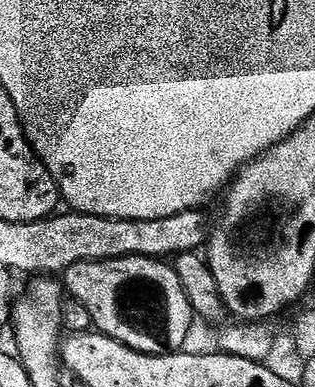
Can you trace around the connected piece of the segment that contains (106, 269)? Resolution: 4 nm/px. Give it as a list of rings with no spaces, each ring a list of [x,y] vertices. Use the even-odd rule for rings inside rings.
[[[132,255],[98,263],[71,265],[63,273],[63,287],[72,298],[87,305],[94,328],[139,353],[172,355],[189,339],[195,316],[183,293],[175,269],[160,259]]]

